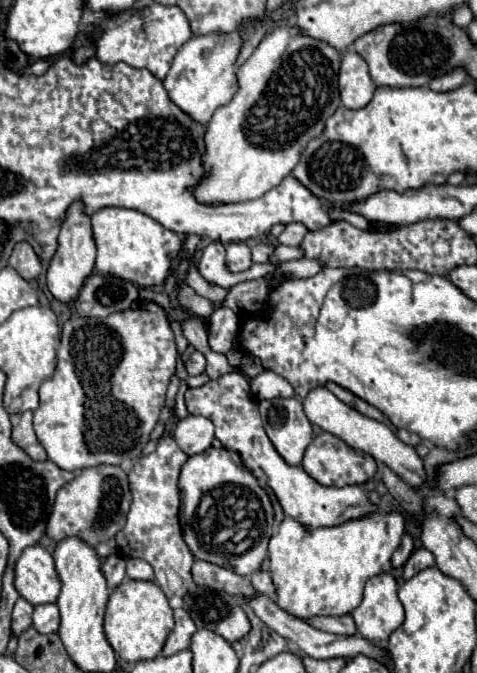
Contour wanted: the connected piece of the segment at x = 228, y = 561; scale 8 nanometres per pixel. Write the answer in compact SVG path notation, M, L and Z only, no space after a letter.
M209 448L197 456L191 456L179 476L181 488L181 526L183 538L197 560L205 560L223 568L237 572L239 576L249 576L259 570L263 558L267 556L267 544L273 534L273 506L267 492L259 486L257 478L241 464L239 454L225 448Z

